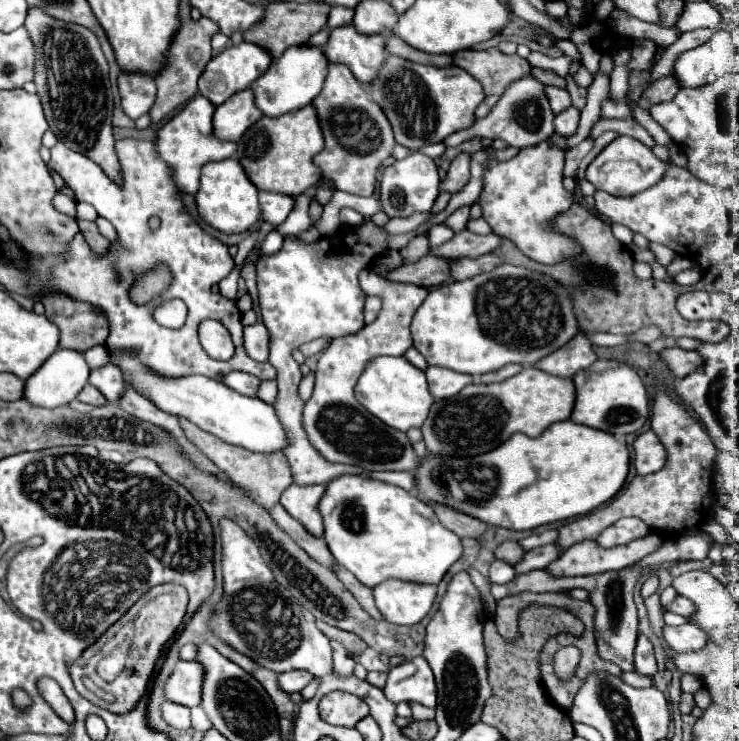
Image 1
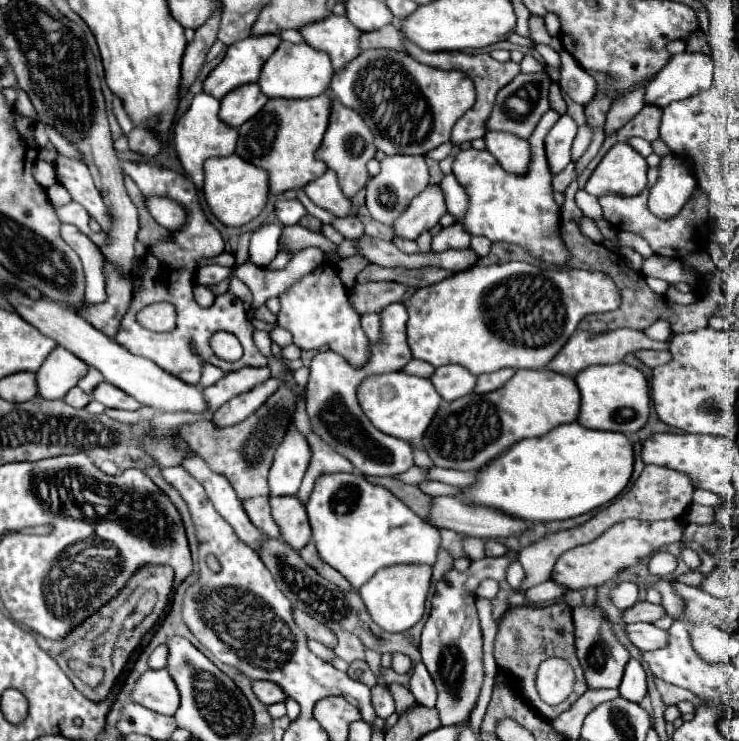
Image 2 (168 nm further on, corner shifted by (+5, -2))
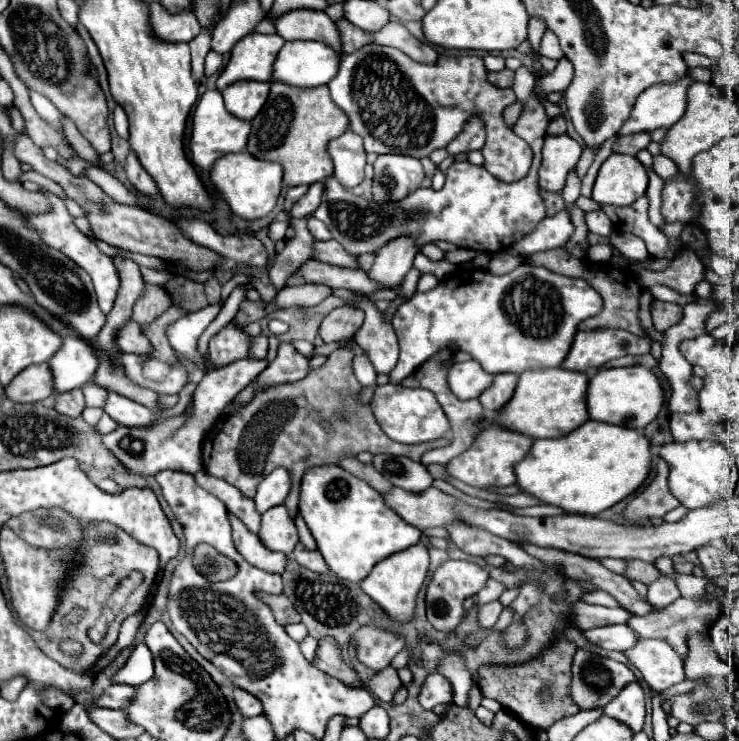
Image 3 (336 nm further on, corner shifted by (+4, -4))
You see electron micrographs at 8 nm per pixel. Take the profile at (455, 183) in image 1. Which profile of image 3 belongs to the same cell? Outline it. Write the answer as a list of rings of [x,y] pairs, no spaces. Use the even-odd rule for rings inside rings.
[[[399,236],[399,240],[389,240],[377,252],[369,276],[385,288],[401,284],[405,274],[413,266],[415,254],[417,254],[417,244],[415,240],[411,240],[411,236]]]

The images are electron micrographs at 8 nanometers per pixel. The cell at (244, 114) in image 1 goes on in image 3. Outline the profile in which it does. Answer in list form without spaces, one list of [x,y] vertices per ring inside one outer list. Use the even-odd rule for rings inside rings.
[[[235,82],[227,86],[221,94],[225,98],[227,112],[235,114],[235,118],[251,120],[257,116],[257,112],[263,108],[267,96],[269,96],[269,82]]]

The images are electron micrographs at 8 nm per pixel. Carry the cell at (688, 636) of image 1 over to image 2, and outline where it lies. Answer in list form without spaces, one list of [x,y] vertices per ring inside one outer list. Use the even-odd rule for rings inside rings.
[[[646,622],[626,624],[624,630],[626,630],[630,642],[640,650],[654,650],[654,648],[662,648],[666,644],[666,630],[660,630],[654,624],[646,624]]]

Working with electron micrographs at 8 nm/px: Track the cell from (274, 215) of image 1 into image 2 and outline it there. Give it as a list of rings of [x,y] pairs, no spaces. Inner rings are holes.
[[[278,200],[276,202],[276,216],[284,226],[298,224],[302,216],[306,216],[306,208],[300,200]]]

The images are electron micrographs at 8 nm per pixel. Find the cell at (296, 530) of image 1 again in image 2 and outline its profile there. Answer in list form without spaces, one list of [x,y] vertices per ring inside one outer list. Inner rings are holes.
[[[266,496],[248,498],[242,502],[242,506],[260,532],[264,532],[268,538],[278,538],[278,526],[274,526],[274,520],[270,518],[270,504]]]

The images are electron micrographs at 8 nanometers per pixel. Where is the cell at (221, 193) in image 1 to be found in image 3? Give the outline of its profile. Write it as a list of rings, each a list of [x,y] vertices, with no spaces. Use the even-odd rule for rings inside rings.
[[[239,152],[239,154],[221,156],[219,160],[215,160],[209,180],[215,188],[215,192],[229,204],[229,208],[235,216],[239,216],[243,220],[259,220],[259,218],[267,216],[273,210],[273,206],[277,204],[277,196],[283,186],[281,176],[283,176],[283,170],[279,164],[263,162],[263,160],[253,158],[247,152]]]

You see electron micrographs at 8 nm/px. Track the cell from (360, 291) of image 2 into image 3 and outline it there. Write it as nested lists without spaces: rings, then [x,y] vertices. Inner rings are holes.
[[[339,306],[333,312],[329,312],[327,318],[323,318],[323,324],[319,326],[319,336],[325,344],[345,340],[347,336],[353,336],[359,326],[363,324],[363,310],[355,306]]]

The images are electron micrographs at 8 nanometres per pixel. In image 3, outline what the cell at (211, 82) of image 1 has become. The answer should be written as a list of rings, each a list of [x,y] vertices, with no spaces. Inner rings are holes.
[[[253,32],[251,36],[239,40],[231,50],[231,58],[227,66],[217,78],[217,90],[223,90],[239,80],[271,82],[273,62],[283,44],[285,40],[279,34],[267,36],[259,32]]]

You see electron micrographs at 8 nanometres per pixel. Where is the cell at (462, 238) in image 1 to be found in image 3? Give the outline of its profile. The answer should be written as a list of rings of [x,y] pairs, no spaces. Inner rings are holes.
[[[327,240],[327,242],[317,242],[315,244],[315,258],[335,264],[335,266],[345,266],[345,268],[359,268],[359,258],[349,256],[345,248],[337,240]]]

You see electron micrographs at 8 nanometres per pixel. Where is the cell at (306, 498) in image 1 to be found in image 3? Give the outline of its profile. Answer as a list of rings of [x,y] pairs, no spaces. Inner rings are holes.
[[[283,504],[269,508],[263,514],[259,538],[263,540],[263,544],[269,550],[283,552],[283,554],[293,552],[293,548],[299,542],[299,534],[297,534],[295,520],[291,520],[291,516],[287,516],[287,508],[283,508]]]

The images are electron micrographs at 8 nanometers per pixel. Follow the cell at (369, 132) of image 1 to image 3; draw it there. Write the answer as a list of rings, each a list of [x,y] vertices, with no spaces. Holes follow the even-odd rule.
[[[347,128],[339,138],[327,144],[327,152],[335,164],[335,176],[345,188],[355,188],[363,180],[363,168],[367,154],[363,150],[363,138]]]

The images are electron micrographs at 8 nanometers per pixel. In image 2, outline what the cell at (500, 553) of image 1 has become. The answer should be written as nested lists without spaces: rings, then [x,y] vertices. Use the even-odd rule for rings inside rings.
[[[468,537],[463,541],[463,548],[471,560],[478,560],[485,557],[484,548],[486,540]]]

